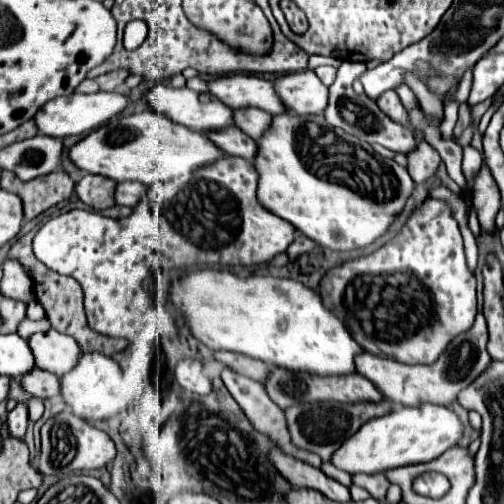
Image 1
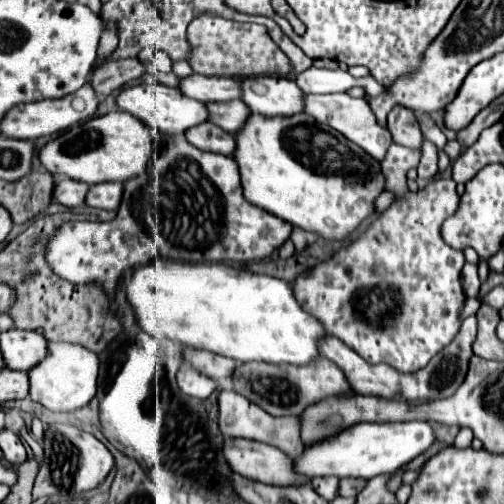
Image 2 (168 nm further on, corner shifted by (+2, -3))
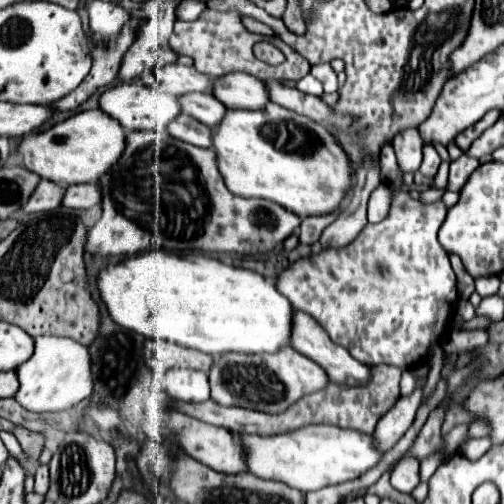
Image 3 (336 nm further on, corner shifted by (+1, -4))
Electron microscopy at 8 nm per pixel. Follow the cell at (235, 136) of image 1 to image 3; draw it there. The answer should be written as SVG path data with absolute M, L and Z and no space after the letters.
M182 114L182 118L176 118L174 122L170 122L168 134L182 142L194 144L194 146L202 146L202 148L212 146L212 130L186 114Z

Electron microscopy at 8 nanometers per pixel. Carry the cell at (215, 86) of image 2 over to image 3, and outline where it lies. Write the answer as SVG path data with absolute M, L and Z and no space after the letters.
M172 62L170 66L164 68L156 66L152 72L158 84L164 86L168 94L182 96L188 92L212 92L214 78L200 74L198 70L194 70L194 66L182 66L178 62Z

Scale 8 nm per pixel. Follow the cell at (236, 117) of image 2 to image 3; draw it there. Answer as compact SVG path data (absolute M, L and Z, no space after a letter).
M186 94L186 96L180 96L178 102L184 114L196 118L198 122L210 128L216 128L226 114L226 106L218 102L212 94Z

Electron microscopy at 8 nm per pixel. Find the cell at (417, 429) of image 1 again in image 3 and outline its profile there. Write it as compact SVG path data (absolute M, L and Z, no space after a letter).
M310 424L292 432L282 432L274 436L258 436L258 434L242 434L234 432L246 446L250 446L250 472L260 478L280 480L302 494L330 486L342 484L346 480L354 480L372 466L376 466L382 458L382 452L374 448L372 436L346 430L328 424Z

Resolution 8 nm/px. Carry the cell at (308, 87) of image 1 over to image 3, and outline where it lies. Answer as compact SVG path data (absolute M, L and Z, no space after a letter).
M244 72L226 74L226 78L216 78L212 96L220 102L226 102L226 106L234 110L260 110L268 102L266 84Z

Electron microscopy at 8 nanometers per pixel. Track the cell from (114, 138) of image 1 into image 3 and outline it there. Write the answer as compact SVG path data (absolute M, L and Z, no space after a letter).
M84 110L44 132L28 134L16 146L16 154L22 156L22 164L40 178L60 186L70 186L82 182L98 182L98 178L118 162L124 144L126 130L114 118L106 116L102 110Z

